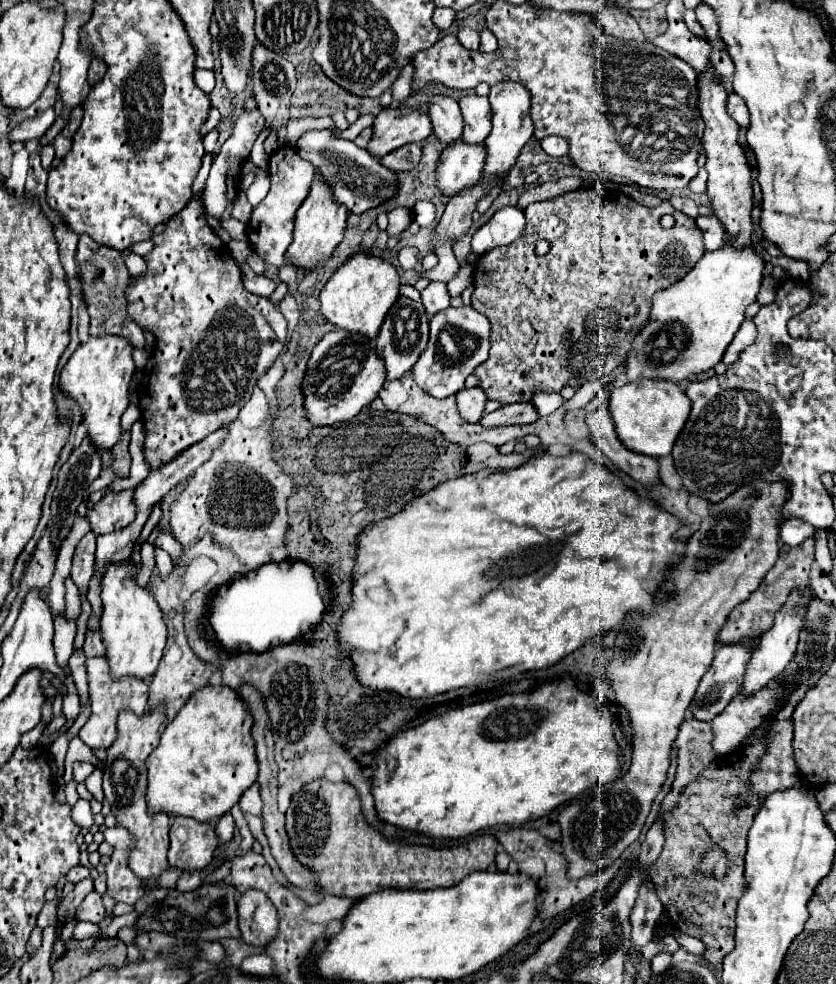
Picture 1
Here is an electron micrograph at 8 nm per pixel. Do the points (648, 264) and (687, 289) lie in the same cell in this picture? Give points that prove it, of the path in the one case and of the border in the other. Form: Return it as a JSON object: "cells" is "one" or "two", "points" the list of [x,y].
{"cells":"two","points":[[666,288],[672,287],[674,284],[679,283],[680,280],[683,280],[684,276],[688,275],[688,272],[692,270],[696,262],[705,254]]}

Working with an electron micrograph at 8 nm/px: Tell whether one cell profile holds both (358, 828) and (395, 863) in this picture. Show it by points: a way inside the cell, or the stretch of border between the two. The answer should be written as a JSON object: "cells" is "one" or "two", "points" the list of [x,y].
{"cells":"one","points":[[376,841]]}

